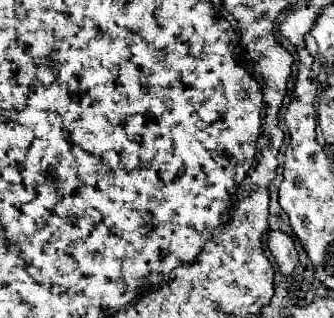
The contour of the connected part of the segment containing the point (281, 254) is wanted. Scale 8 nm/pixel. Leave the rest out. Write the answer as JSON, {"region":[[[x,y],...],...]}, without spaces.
{"region":[[[268,230],[268,248],[274,254],[274,260],[282,272],[282,276],[290,278],[298,264],[298,252],[294,248],[292,238],[280,230]]]}

